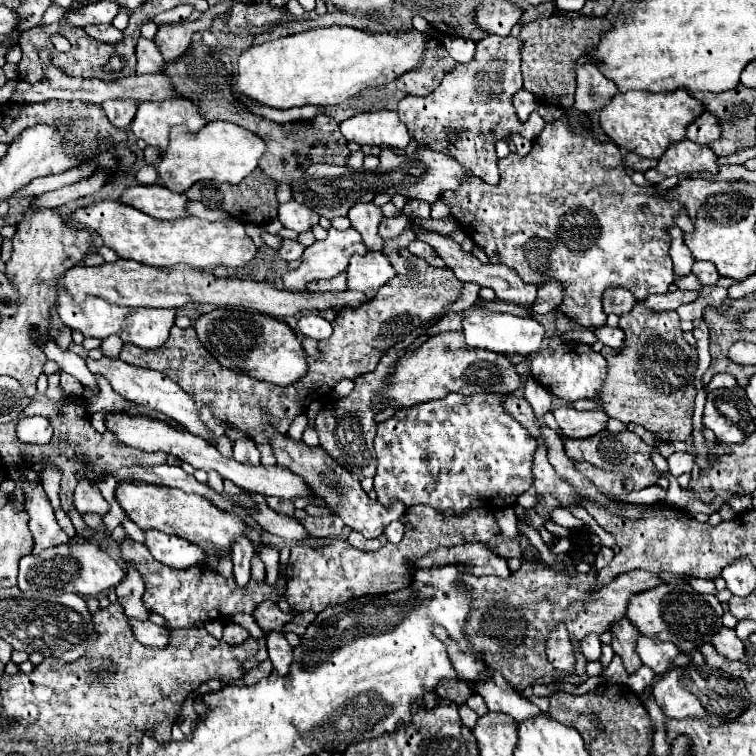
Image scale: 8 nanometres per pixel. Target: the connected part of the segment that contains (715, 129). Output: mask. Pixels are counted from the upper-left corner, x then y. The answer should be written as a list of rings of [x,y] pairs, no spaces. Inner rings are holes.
[[[704,111],[688,127],[688,139],[694,141],[694,143],[700,143],[700,145],[708,145],[708,143],[720,139],[720,133],[722,133],[722,127],[718,125],[718,119],[708,111]]]

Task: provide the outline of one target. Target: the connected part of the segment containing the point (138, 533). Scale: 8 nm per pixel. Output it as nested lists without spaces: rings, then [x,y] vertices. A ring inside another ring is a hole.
[[[126,517],[122,522],[122,527],[125,529],[127,534],[136,542],[144,544],[144,532],[140,529],[133,521]]]

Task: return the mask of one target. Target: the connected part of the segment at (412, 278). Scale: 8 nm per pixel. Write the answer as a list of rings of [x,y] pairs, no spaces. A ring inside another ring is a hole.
[[[406,247],[399,249],[398,253],[406,259],[406,263],[410,263],[410,267],[414,267],[414,275],[398,275],[392,281],[388,281],[376,293],[376,297],[360,309],[346,309],[338,313],[332,321],[332,337],[328,337],[326,341],[318,341],[318,351],[322,353],[322,359],[308,355],[308,371],[302,379],[298,379],[298,383],[278,387],[220,367],[218,361],[214,361],[214,357],[198,341],[196,331],[192,327],[172,327],[168,341],[162,347],[150,351],[124,343],[120,359],[168,375],[198,403],[198,409],[208,405],[214,417],[218,417],[222,423],[238,427],[256,443],[270,443],[270,439],[266,439],[268,425],[274,425],[276,431],[284,435],[292,419],[304,413],[304,409],[312,401],[316,401],[316,397],[328,395],[340,379],[356,379],[358,375],[372,373],[380,361],[380,355],[388,347],[408,337],[418,325],[424,325],[428,319],[434,319],[442,309],[450,307],[458,299],[462,291],[462,281],[456,279],[456,275],[450,269],[436,269],[426,265]]]

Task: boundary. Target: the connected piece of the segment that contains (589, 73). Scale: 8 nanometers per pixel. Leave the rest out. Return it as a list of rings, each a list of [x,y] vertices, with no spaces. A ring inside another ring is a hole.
[[[586,63],[578,69],[578,87],[576,87],[576,101],[572,109],[578,109],[582,113],[592,113],[602,109],[610,97],[616,93],[616,85],[608,81],[592,63]]]

